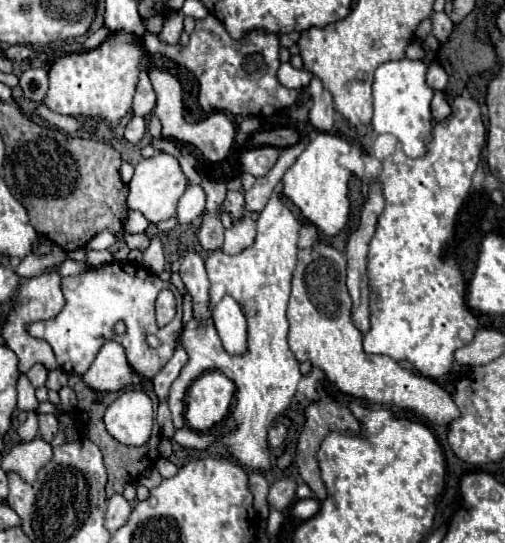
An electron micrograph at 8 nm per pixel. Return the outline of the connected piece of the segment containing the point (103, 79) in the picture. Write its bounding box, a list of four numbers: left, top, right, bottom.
[44,33,140,125]

